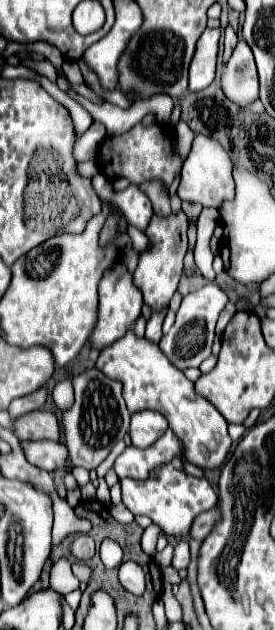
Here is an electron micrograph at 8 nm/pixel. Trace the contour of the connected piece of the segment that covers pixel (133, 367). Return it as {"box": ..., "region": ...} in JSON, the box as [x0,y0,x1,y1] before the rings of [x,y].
{"box":[97,330,231,468],"region":[[[131,330],[125,338],[101,350],[97,368],[111,380],[123,384],[123,398],[131,414],[151,408],[169,420],[171,430],[183,440],[183,454],[189,462],[201,468],[217,468],[225,462],[231,450],[227,420],[207,398],[195,392],[195,384],[185,378],[183,372],[175,370],[175,366],[167,360],[167,356],[163,356],[157,344],[151,344],[145,338],[137,338]]]}

